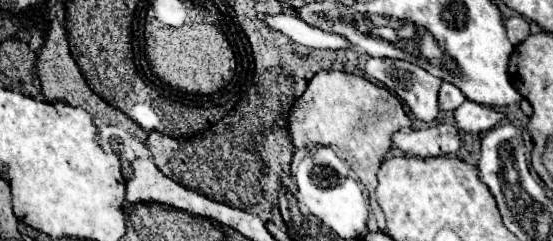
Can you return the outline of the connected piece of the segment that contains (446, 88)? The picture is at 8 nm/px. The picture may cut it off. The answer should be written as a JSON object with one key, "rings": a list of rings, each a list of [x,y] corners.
{"rings":[[[443,82],[441,84],[441,88],[439,88],[439,110],[443,110],[443,112],[453,112],[453,110],[457,110],[463,102],[465,102],[467,98],[465,98],[465,94],[457,88],[457,86],[453,86],[451,82]]]}

